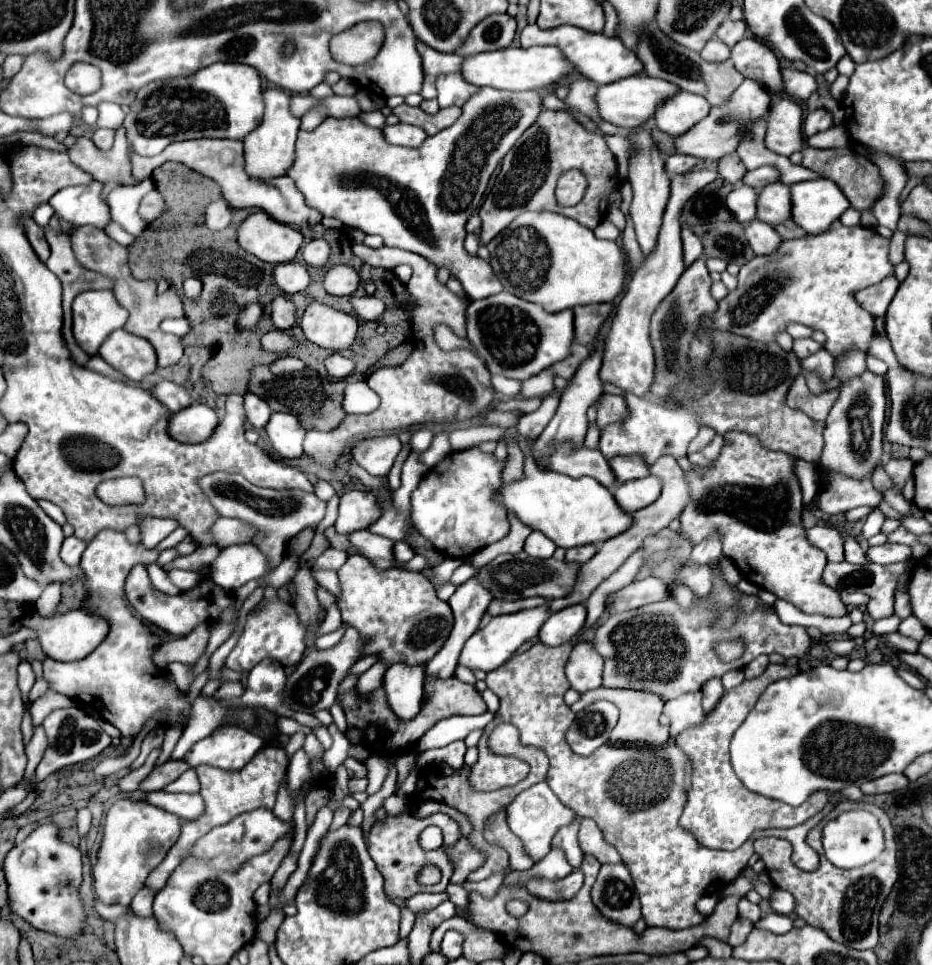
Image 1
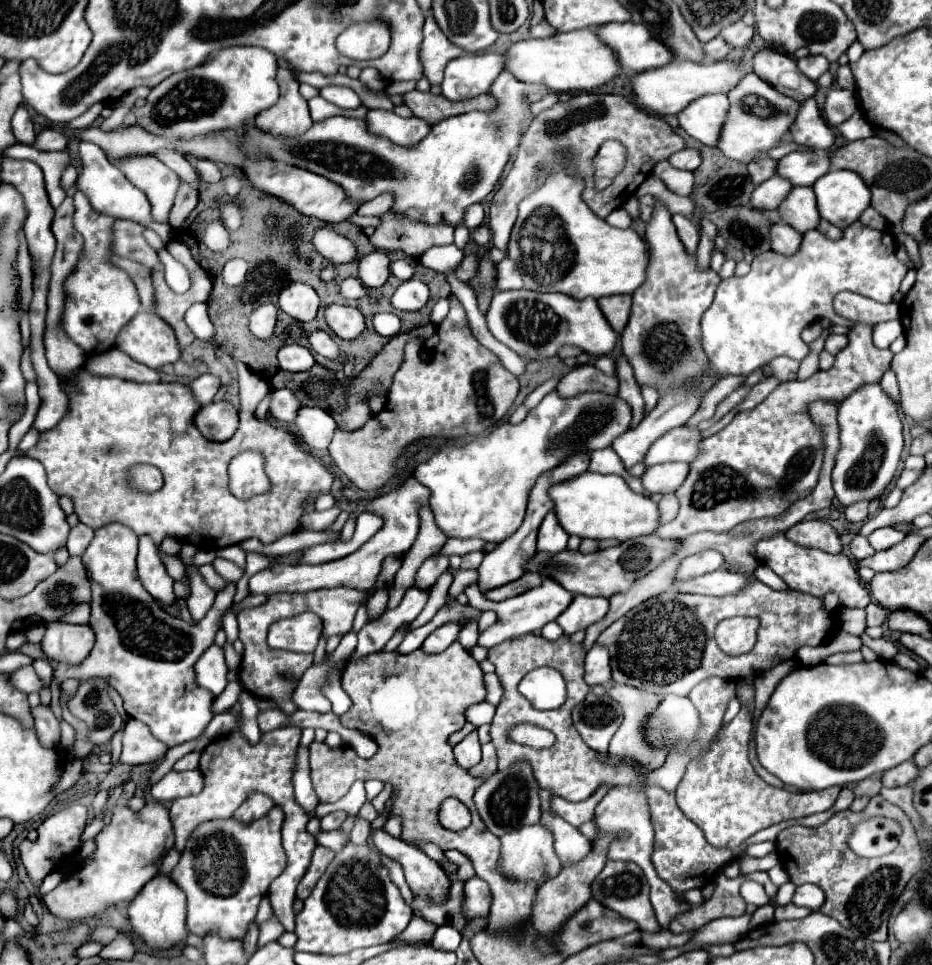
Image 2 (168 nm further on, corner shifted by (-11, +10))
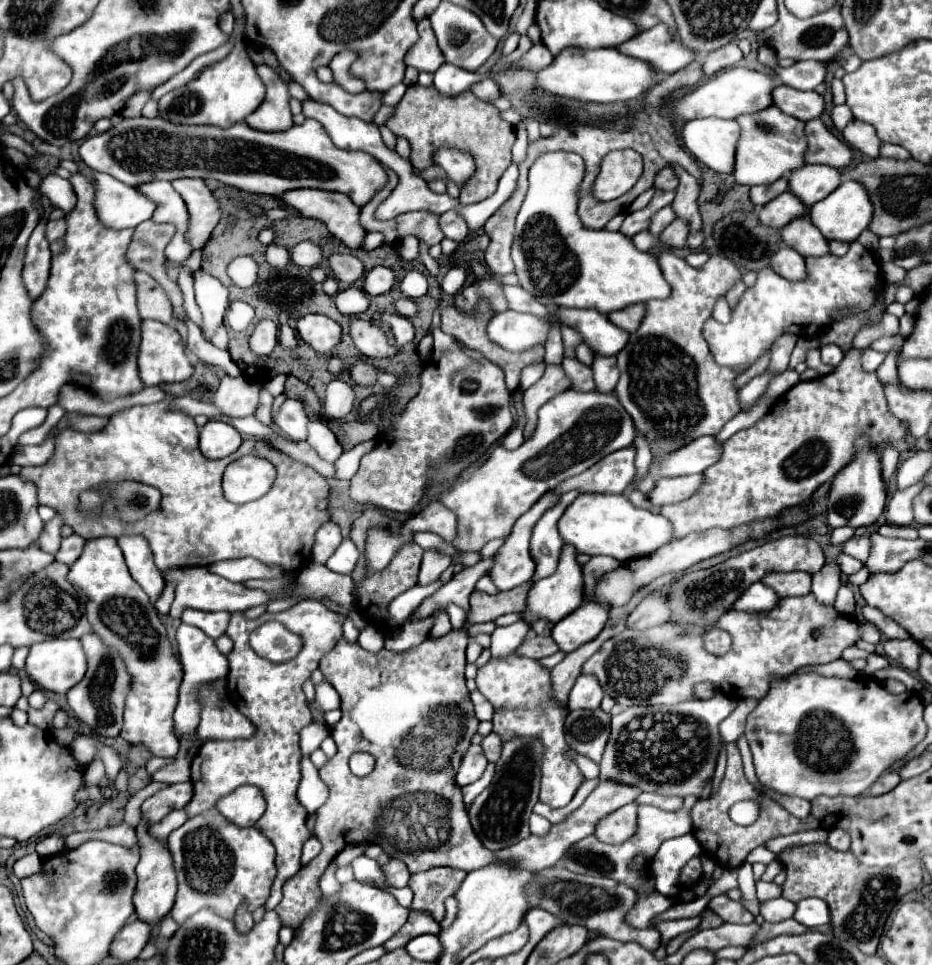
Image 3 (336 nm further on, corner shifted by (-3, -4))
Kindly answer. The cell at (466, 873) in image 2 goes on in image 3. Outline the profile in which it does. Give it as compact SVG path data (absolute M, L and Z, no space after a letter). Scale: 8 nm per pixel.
M431 868L427 872L413 874L409 880L409 888L415 894L411 908L429 912L435 922L443 922L445 900L455 894L465 876L467 874L463 870L455 868Z

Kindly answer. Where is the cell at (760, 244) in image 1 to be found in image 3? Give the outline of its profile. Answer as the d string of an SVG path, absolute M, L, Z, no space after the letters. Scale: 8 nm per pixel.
M787 246L775 252L775 258L771 258L771 268L789 282L799 282L807 278L805 258Z

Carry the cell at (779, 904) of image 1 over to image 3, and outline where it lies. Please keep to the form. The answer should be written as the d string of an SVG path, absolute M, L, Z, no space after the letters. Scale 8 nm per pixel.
M805 898L797 904L797 912L793 918L805 926L821 926L831 922L831 912L827 902L819 898Z

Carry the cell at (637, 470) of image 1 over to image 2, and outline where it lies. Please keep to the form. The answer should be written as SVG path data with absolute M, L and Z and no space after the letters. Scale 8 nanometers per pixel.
M685 426L673 428L665 432L659 440L655 440L655 444L645 454L643 464L649 468L663 462L689 462L695 458L699 440L701 440L701 432L697 428L693 430Z

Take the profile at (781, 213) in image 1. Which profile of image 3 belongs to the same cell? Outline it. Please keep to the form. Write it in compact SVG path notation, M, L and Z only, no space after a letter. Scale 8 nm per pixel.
M797 218L795 222L783 226L781 238L801 256L825 256L831 252L827 238L807 218Z

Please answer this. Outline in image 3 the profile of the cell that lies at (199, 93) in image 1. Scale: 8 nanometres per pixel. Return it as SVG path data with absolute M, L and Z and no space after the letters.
M243 40L237 41L233 52L223 60L225 60L225 66L219 60L211 64L211 68L203 68L203 72L199 72L199 76L187 82L185 86L165 94L159 100L161 104L159 116L171 118L171 122L215 124L215 126L233 126L235 122L245 120L245 116L249 116L263 102L265 86L255 72L255 64L251 62L243 48Z

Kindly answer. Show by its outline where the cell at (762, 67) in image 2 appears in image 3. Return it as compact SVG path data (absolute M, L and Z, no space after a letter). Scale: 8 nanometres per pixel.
M777 86L775 88L775 106L781 108L783 112L787 112L789 116L809 122L823 114L825 100L817 92L797 92L787 86Z

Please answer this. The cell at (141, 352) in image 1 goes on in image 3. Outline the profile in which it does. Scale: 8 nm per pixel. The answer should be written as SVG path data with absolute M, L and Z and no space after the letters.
M143 320L143 342L139 348L139 372L145 386L157 386L167 382L181 382L193 374L193 364L185 356L185 344L179 332L157 320Z

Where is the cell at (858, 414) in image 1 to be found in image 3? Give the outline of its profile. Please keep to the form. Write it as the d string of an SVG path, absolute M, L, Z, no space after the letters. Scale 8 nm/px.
M857 438L857 454L851 464L839 472L839 478L833 478L831 494L829 494L829 512L827 522L831 528L839 526L871 526L877 522L885 508L885 490L883 490L883 478L881 478L881 462L877 452L869 446L867 438Z

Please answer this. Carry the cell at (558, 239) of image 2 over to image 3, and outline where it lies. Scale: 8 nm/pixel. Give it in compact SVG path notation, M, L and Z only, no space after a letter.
M573 152L541 154L541 158L531 166L529 190L517 216L515 240L511 250L519 284L545 306L553 302L563 308L595 308L605 314L653 298L667 298L671 294L671 286L663 278L659 262L653 254L639 252L633 240L621 232L589 230L579 224L577 186L581 180L583 180L583 160Z

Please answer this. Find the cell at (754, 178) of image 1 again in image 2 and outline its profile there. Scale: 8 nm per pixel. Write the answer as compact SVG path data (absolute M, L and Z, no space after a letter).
M791 152L787 156L783 156L777 162L777 176L789 180L793 186L813 186L813 182L823 176L825 172L829 172L831 164L829 164L829 156L827 154L817 154L817 152Z

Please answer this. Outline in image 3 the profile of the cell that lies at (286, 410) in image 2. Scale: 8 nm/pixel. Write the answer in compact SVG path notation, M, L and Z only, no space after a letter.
M285 400L275 418L275 426L281 430L281 434L289 440L305 440L307 424L309 416L305 414L303 404L299 400Z

